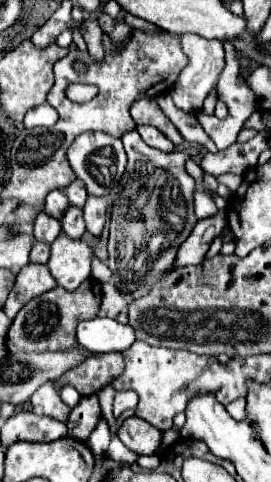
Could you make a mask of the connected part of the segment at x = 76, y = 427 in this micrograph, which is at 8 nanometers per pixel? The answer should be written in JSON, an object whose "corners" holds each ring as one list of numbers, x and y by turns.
{"corners":[[96,395,82,397,82,401,70,413,68,435,78,439,78,441,86,441,90,437,90,433,94,431,94,427,96,427,101,415,99,406]]}

